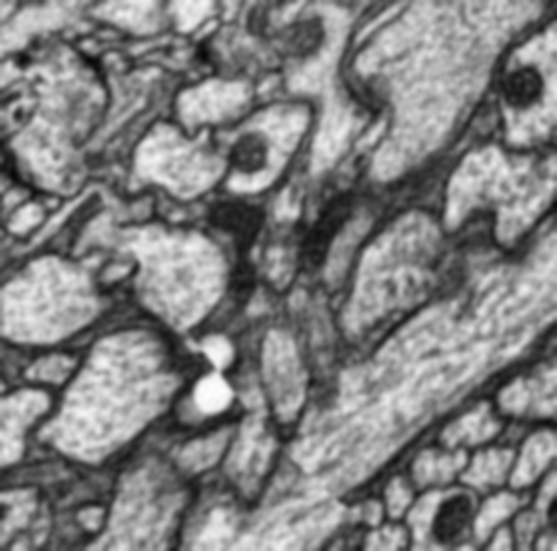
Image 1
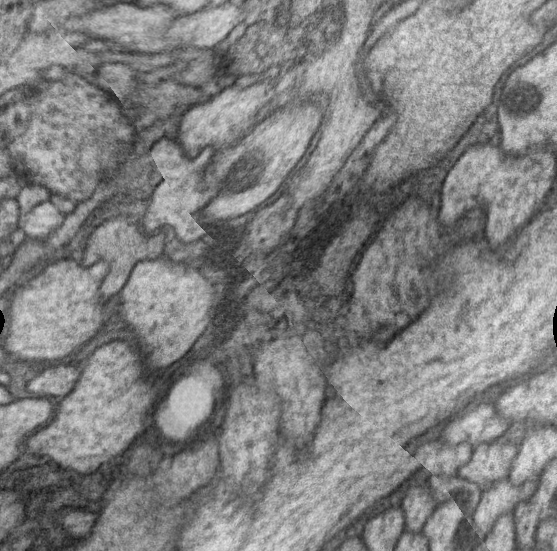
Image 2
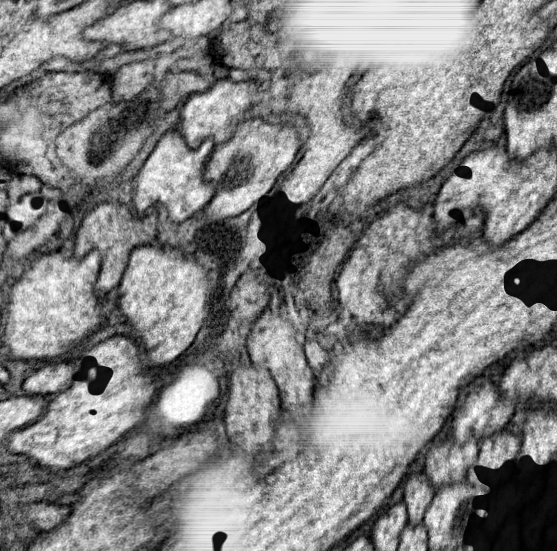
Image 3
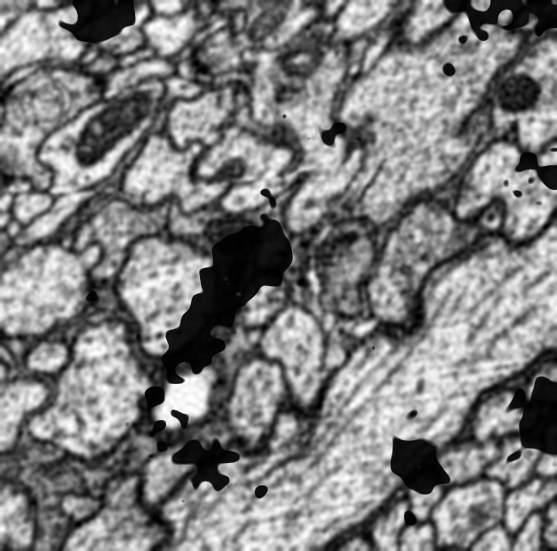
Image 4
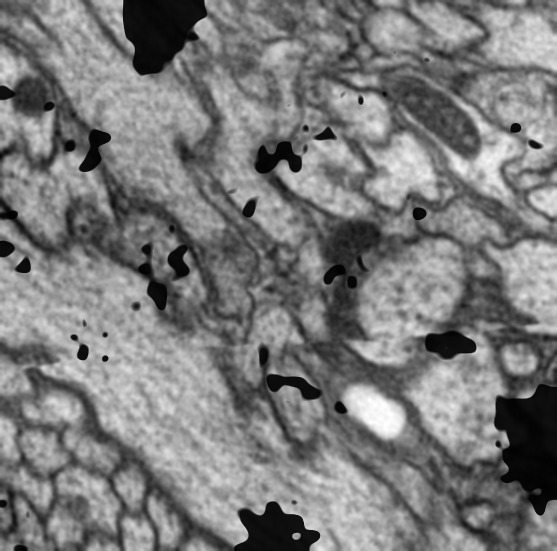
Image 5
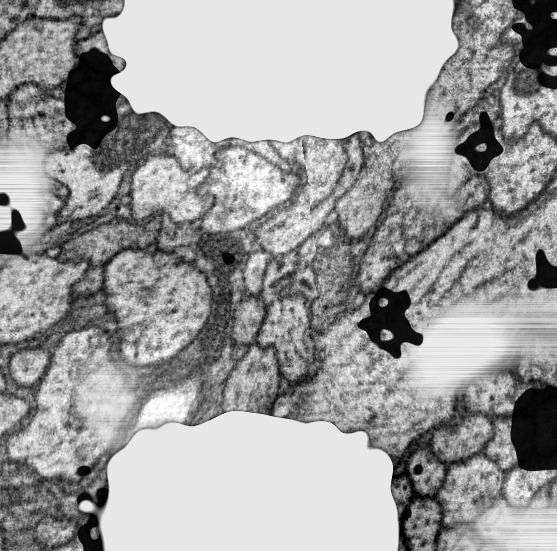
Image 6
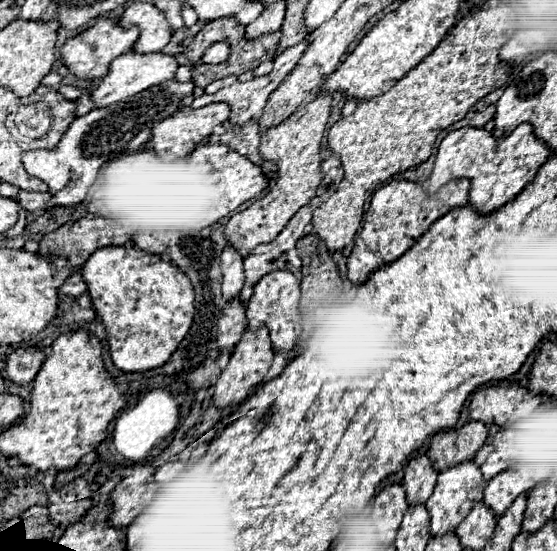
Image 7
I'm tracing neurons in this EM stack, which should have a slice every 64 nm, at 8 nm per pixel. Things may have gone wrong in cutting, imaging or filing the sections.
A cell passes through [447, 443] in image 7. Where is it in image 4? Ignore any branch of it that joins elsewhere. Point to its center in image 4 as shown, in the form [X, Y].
[464, 463]

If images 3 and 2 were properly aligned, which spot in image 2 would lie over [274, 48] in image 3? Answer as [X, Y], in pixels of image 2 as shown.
[282, 41]

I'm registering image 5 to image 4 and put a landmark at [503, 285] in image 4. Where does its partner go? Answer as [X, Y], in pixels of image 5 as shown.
[79, 295]

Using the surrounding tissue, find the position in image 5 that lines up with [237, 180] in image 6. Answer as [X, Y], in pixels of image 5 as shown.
[337, 163]

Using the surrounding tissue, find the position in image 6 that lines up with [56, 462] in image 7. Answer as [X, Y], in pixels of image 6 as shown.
[62, 471]

